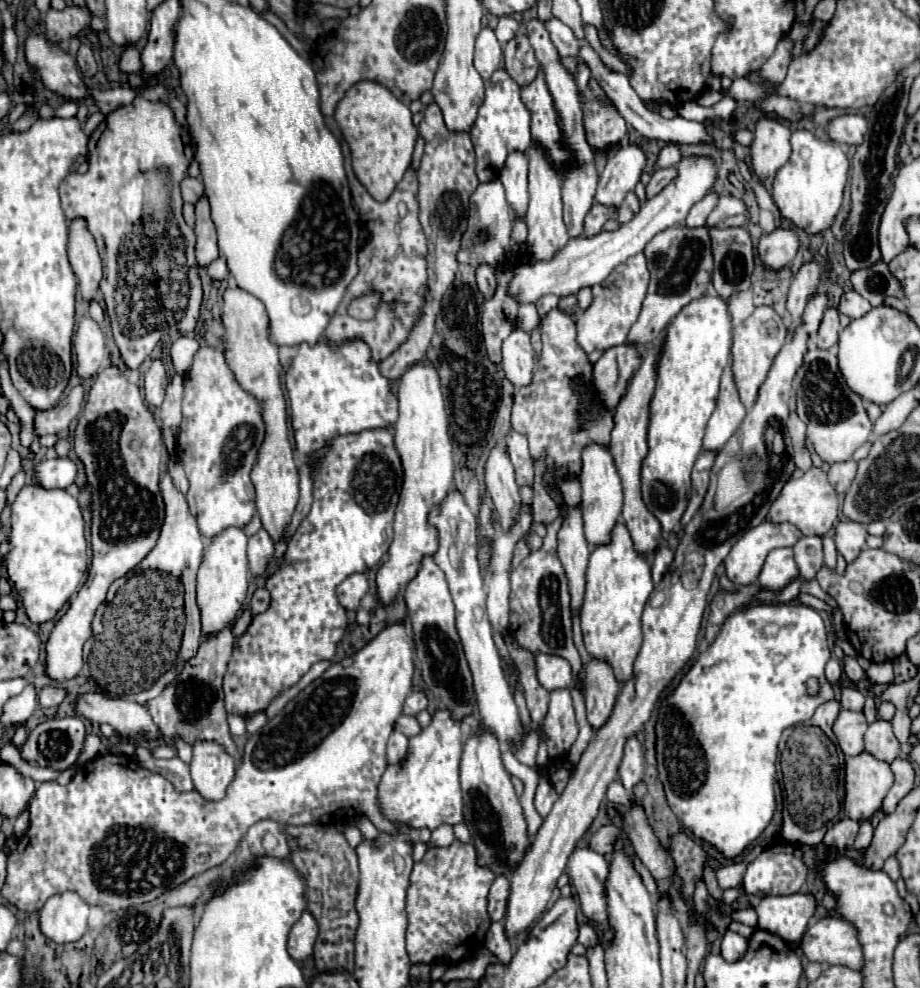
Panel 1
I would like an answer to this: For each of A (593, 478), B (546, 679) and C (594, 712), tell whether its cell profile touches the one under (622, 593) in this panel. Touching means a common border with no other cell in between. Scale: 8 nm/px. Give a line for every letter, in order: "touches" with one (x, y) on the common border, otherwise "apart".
A: touches (609, 536)
B: apart
C: touches (611, 667)

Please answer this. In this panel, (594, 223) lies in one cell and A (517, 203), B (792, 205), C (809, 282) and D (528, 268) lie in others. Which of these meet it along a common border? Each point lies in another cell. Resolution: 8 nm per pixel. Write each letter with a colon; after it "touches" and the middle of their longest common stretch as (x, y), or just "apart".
A: apart
B: apart
C: apart
D: touches (592, 235)

